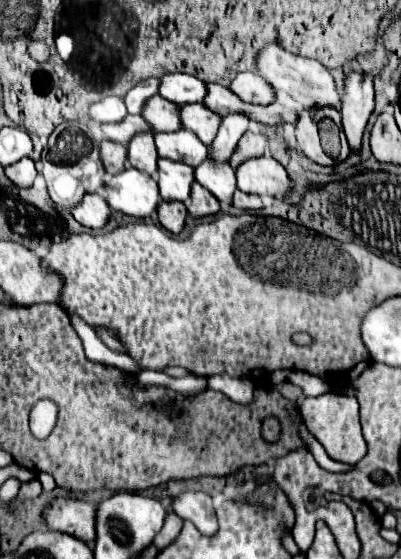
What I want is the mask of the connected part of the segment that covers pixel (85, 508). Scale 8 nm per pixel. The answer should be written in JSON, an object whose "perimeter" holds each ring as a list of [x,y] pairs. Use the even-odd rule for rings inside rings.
{"perimeter":[[[59,496],[45,506],[41,516],[49,530],[71,534],[83,542],[95,540],[95,506],[87,500]]]}

